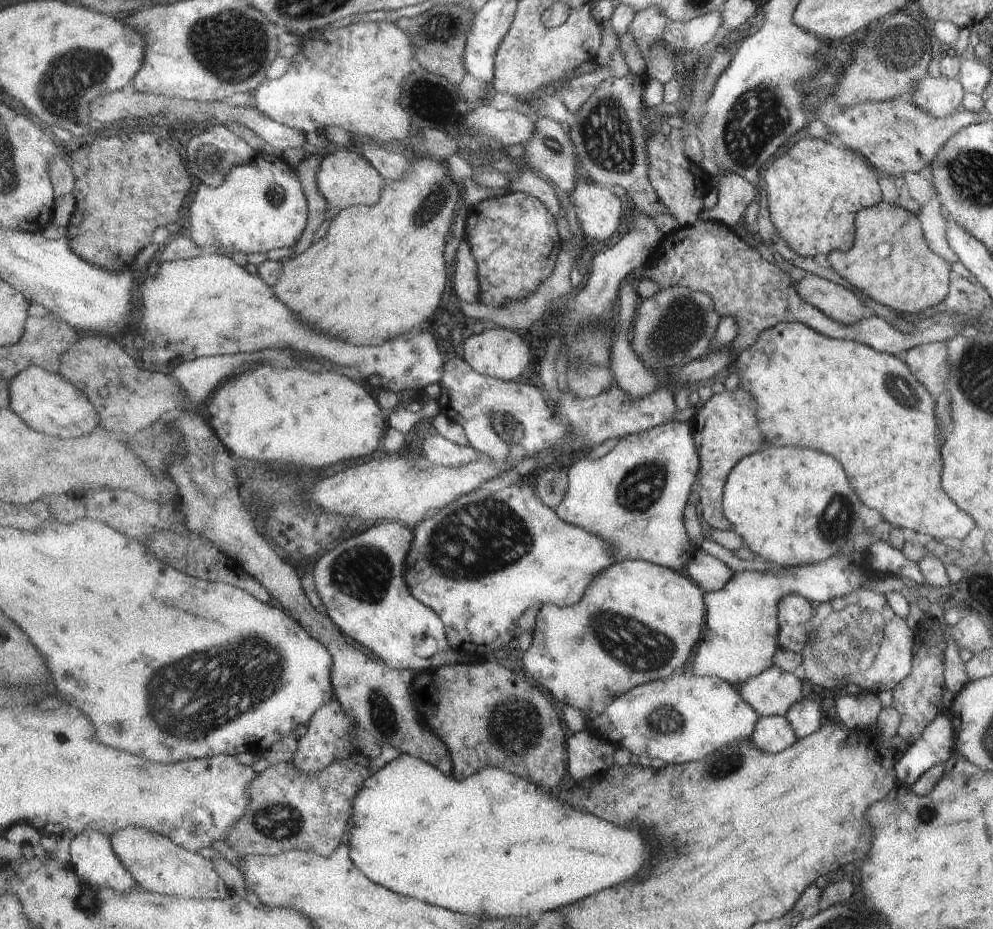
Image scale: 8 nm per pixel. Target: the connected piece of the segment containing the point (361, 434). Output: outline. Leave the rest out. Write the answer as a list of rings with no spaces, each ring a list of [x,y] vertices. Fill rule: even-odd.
[[[261,366],[253,372],[247,372],[237,378],[223,382],[209,400],[206,410],[210,412],[210,422],[215,428],[217,438],[237,454],[239,458],[253,462],[277,462],[293,464],[297,468],[325,470],[341,462],[357,460],[363,456],[376,456],[382,446],[385,428],[388,428],[385,417],[387,412],[375,400],[358,380],[351,380],[337,372],[313,374],[303,368],[279,370],[271,366]]]

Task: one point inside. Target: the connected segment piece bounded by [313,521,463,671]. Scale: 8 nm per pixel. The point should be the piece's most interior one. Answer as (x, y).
(362, 581)

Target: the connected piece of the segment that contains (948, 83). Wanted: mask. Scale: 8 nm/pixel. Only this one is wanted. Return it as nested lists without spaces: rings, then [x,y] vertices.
[[[927,75],[916,84],[911,96],[907,96],[907,98],[911,101],[911,97],[913,97],[911,102],[914,105],[917,105],[921,110],[933,112],[937,118],[942,118],[951,114],[959,106],[963,93],[964,90],[957,79],[948,79],[941,76],[934,79]]]

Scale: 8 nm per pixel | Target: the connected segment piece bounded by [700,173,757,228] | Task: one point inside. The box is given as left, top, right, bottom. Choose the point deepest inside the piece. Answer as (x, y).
(734, 193)

